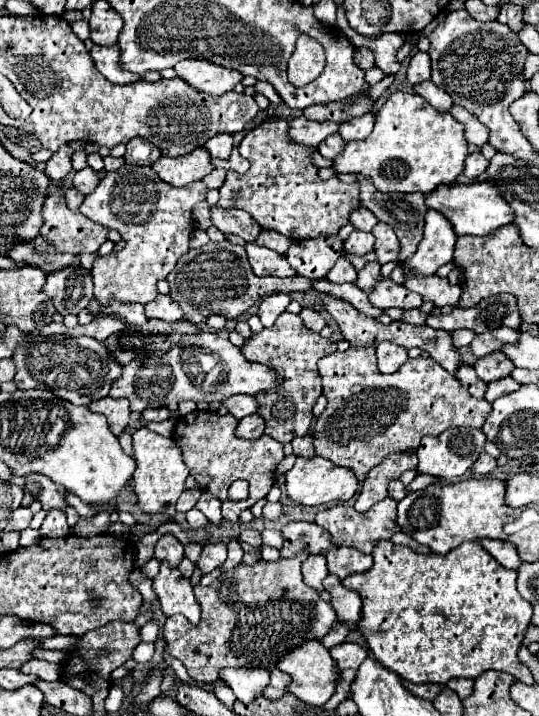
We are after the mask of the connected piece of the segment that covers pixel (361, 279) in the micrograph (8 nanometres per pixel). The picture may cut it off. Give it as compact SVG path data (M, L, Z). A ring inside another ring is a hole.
M368 261L360 271L358 271L358 279L356 279L356 285L362 289L362 291L370 291L370 287L374 287L374 283L382 279L380 275L380 263L378 261Z

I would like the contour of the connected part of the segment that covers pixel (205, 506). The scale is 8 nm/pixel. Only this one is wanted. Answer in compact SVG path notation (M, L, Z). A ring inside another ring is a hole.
M202 491L202 497L200 497L200 501L196 503L196 507L208 517L210 523L220 523L220 521L222 521L222 515L220 515L220 501L218 501L214 495Z

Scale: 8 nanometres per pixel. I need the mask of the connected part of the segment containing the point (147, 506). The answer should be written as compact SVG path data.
M146 427L134 431L132 439L134 439L134 459L138 465L134 471L136 483L132 483L132 489L136 491L140 511L148 515L162 513L166 517L174 517L176 501L184 491L184 481L188 477L188 467L182 461L182 451L178 443L174 443L172 437L162 437Z

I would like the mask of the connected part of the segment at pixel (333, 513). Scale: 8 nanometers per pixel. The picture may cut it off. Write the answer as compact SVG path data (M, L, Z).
M386 497L384 501L376 503L366 513L356 511L352 505L334 505L334 507L328 507L324 511L316 513L316 525L326 529L332 535L332 541L336 545L346 545L346 547L354 547L362 553L372 553L374 545L380 539L390 539L392 537L390 533L398 529L398 525L394 523L394 511L396 511L396 499L392 499L392 497Z

